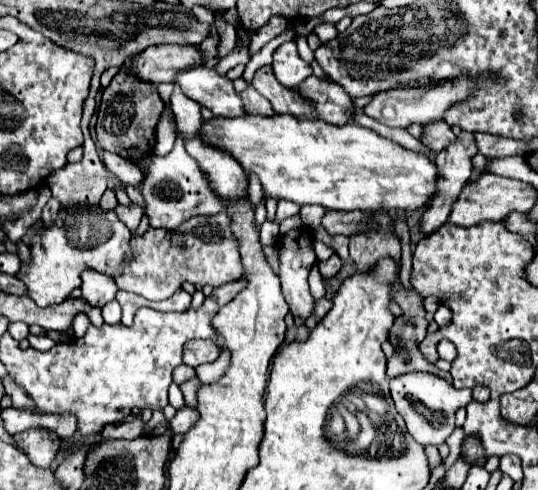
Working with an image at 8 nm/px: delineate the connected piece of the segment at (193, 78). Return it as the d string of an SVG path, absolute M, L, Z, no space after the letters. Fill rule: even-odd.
M188 69L186 73L178 73L178 81L174 81L174 85L178 85L186 97L198 101L202 107L208 107L216 117L244 115L242 99L236 95L232 81L224 75L218 75L214 69Z

